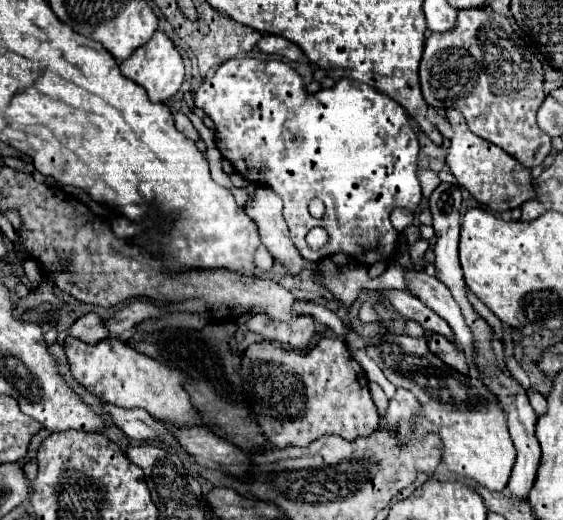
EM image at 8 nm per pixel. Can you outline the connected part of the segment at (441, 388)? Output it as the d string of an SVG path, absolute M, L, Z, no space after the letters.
M386 332L386 334L374 336L372 344L366 348L366 352L380 366L384 376L394 386L410 390L422 402L422 416L418 420L420 430L440 434L442 446L444 446L442 460L446 462L448 470L458 474L458 476L472 478L480 486L492 490L492 492L502 492L506 488L506 484L508 484L512 466L516 462L516 450L514 450L514 442L512 442L508 426L506 426L506 412L502 410L498 398L488 390L488 386L480 378L464 376L458 370L446 366L440 358L436 358L428 350L424 338L410 338L410 336Z

